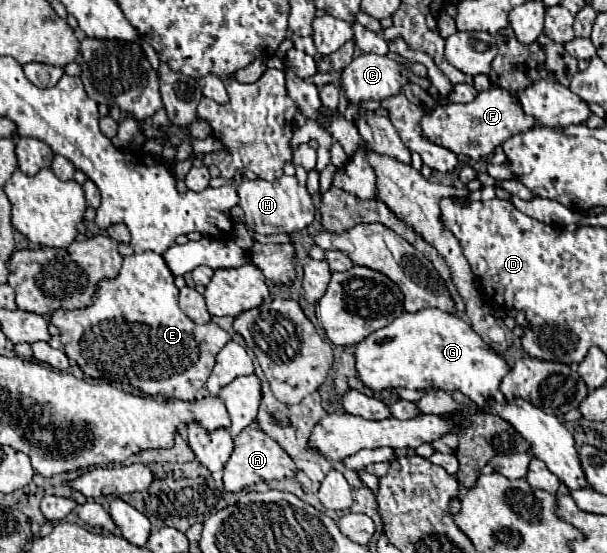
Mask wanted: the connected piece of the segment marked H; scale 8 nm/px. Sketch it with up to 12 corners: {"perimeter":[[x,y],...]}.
{"perimeter":[[297,177],[237,185],[245,225],[261,235],[311,225],[313,199]]}

